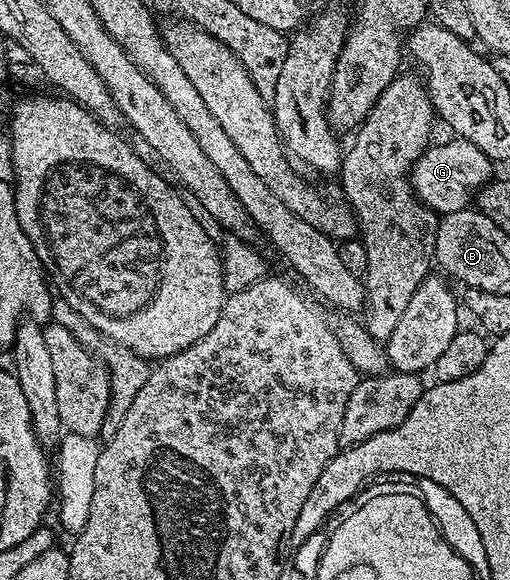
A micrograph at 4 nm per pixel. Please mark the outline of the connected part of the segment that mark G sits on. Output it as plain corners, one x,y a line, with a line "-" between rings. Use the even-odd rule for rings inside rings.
449,137
446,143
434,142
426,147
411,172
411,186
413,194
429,207
436,211
438,216
450,215
456,211
466,210
469,203
474,202
475,196
486,183
494,178
494,160
479,149
479,145
471,145
471,141

